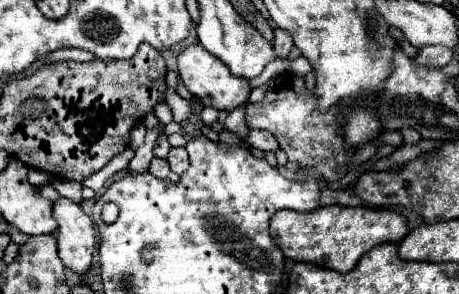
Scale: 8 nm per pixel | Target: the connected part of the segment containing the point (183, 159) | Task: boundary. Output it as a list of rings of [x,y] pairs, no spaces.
[[[175,147],[169,151],[169,157],[167,157],[169,165],[171,165],[171,171],[181,175],[183,171],[187,171],[187,165],[189,165],[189,155],[185,151],[185,147]]]

